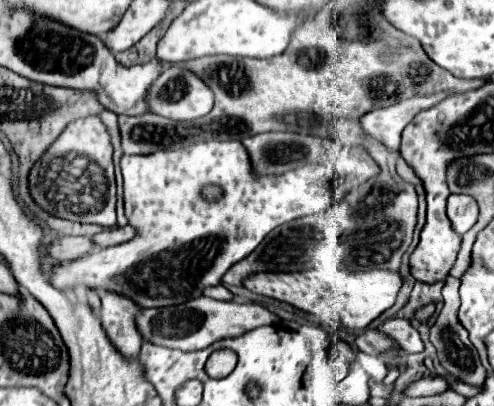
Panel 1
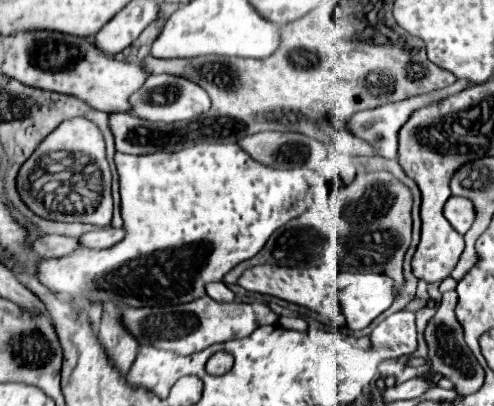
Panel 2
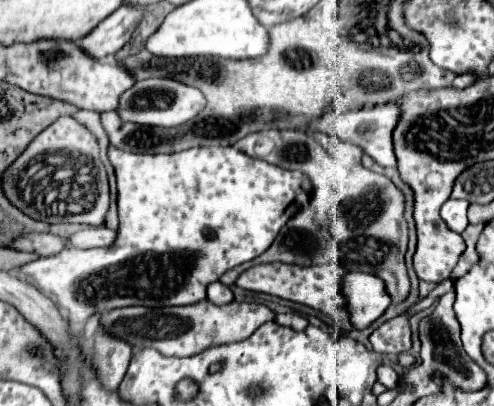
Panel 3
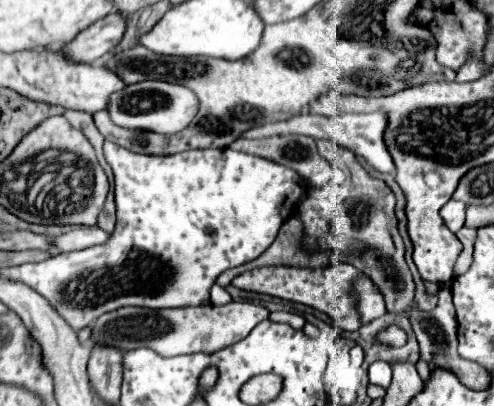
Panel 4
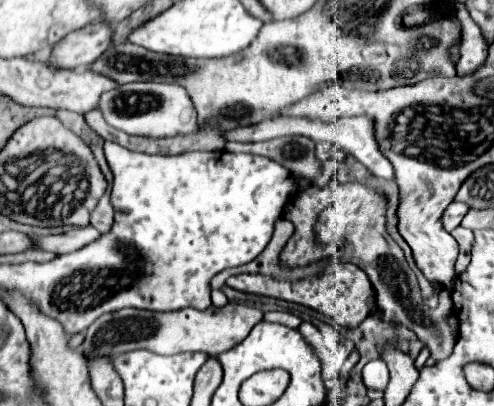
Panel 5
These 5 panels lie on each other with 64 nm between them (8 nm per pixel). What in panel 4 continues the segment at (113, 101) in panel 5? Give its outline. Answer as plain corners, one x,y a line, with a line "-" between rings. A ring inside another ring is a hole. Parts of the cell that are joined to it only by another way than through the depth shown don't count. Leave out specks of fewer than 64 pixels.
144,80
138,84
130,84
120,92
110,96
110,118
114,124
122,128
138,128
138,130
152,130
160,134
176,134
186,128
192,118
196,116
198,108
190,106
188,98
196,98
196,94
180,84
162,82
162,80

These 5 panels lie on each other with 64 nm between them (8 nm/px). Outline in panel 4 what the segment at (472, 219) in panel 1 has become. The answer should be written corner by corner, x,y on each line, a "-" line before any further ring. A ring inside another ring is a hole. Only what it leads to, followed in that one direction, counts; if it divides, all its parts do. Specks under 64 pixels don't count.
448,200
442,206
440,216
444,218
444,224
452,232
458,232
464,226
464,222
466,222
466,204
464,202
456,202
456,200

